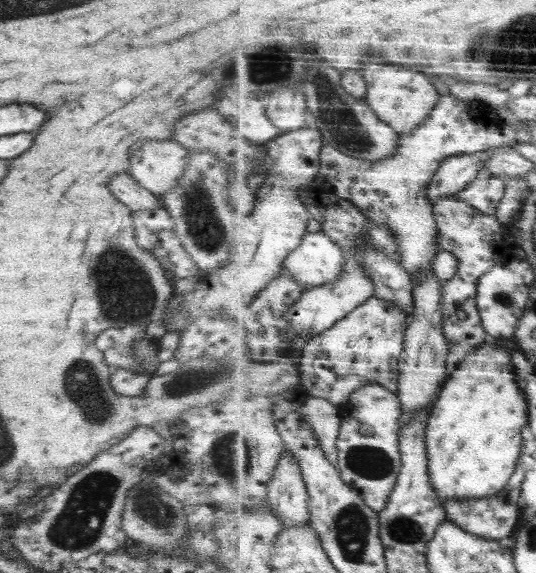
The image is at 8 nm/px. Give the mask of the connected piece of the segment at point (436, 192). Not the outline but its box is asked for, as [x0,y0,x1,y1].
[429,141,519,204]

